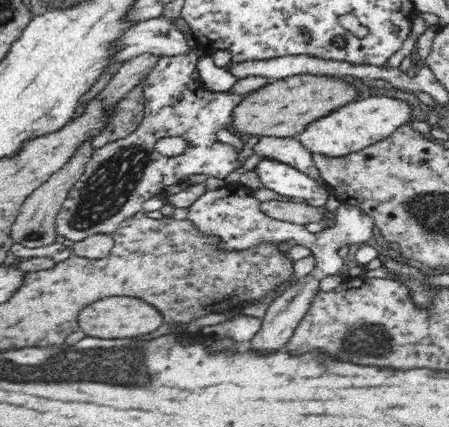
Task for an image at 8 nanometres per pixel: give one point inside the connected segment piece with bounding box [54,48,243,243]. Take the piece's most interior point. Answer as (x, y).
(120, 176)

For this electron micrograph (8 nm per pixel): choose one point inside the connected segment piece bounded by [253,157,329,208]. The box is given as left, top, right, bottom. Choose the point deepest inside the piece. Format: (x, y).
(284, 179)

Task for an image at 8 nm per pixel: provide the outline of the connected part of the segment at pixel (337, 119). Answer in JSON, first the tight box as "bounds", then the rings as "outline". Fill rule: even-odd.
{"bounds":[294,96,414,157],"outline":[[[386,96],[366,97],[358,101],[349,102],[347,105],[329,112],[326,116],[313,120],[309,125],[306,125],[302,132],[299,132],[294,137],[313,154],[320,154],[326,157],[343,157],[381,141],[383,138],[388,137],[389,134],[392,134],[400,125],[410,124],[409,118],[412,106],[414,107],[409,101],[392,99]]]}

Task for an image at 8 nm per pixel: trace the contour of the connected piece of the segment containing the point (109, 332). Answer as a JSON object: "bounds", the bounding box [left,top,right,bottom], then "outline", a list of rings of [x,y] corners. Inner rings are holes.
{"bounds":[78,296,164,339],"outline":[[[122,296],[102,298],[89,304],[79,312],[78,324],[87,334],[103,339],[132,338],[143,334],[150,334],[164,324],[162,313],[142,299]]]}

